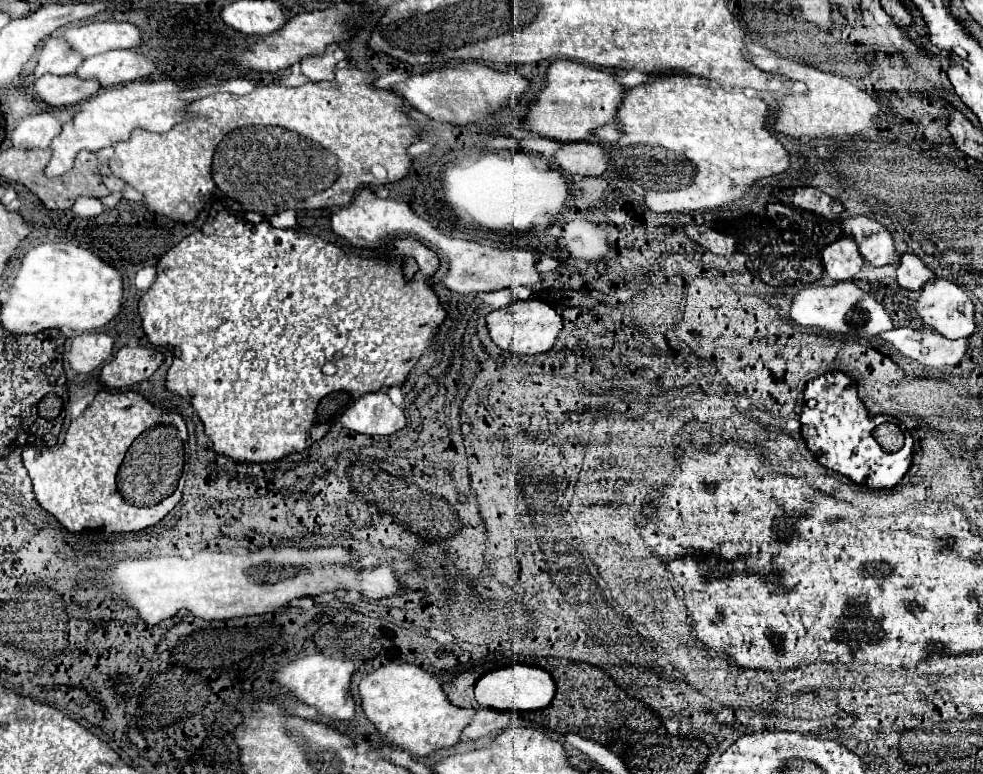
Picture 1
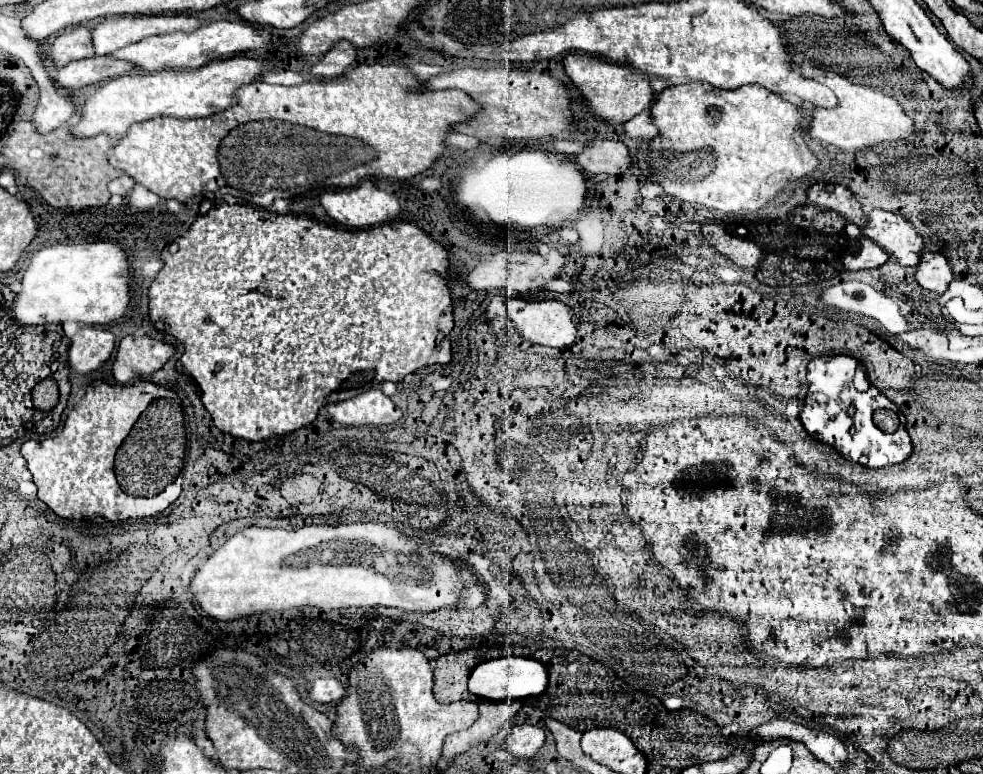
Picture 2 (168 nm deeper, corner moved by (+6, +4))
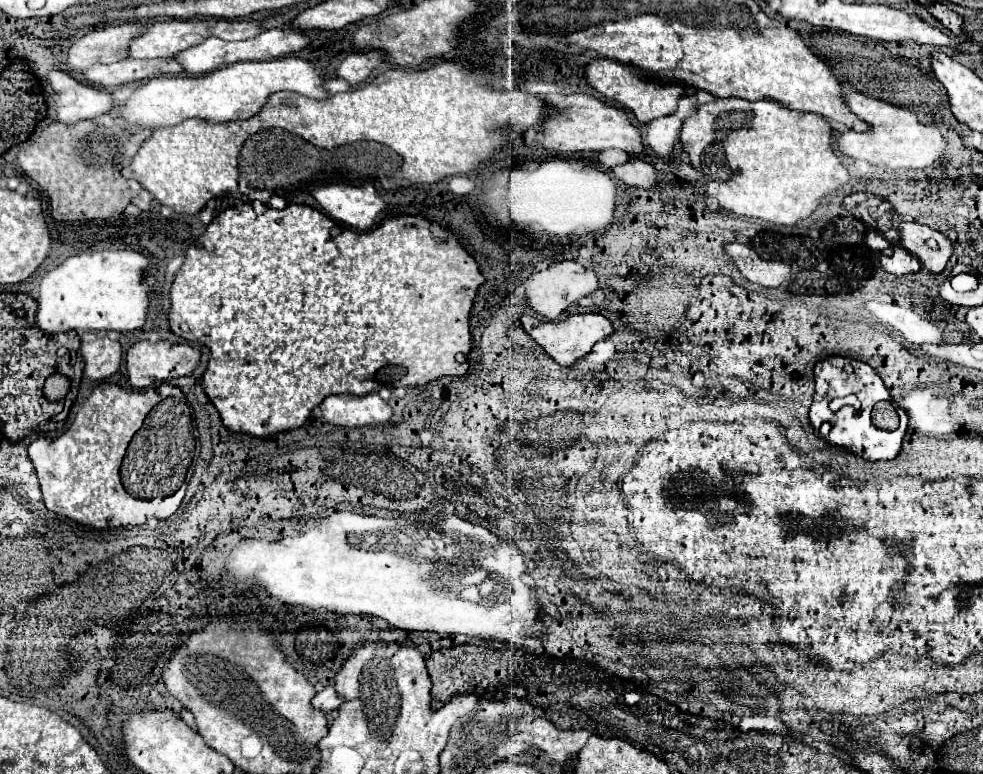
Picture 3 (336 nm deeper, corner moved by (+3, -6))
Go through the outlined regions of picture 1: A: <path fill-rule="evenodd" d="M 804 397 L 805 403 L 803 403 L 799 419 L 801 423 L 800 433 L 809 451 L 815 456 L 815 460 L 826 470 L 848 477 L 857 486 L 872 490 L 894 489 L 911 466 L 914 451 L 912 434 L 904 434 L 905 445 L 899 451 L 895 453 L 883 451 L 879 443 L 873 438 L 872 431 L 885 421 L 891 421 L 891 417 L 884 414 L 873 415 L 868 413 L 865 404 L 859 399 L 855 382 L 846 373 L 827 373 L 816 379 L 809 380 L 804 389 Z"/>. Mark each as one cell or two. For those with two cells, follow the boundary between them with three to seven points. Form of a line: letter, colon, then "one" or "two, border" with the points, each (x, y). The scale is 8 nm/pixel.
A: one

